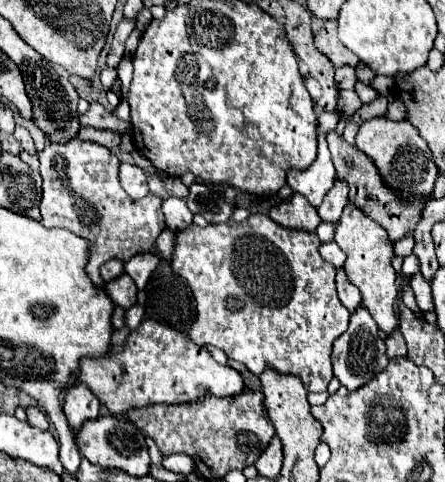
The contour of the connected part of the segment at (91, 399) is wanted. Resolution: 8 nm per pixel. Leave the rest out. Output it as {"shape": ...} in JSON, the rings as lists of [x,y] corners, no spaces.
{"shape":[[[75,381],[65,393],[63,411],[69,421],[69,427],[77,431],[87,419],[95,419],[99,415],[99,401],[85,383]]]}

